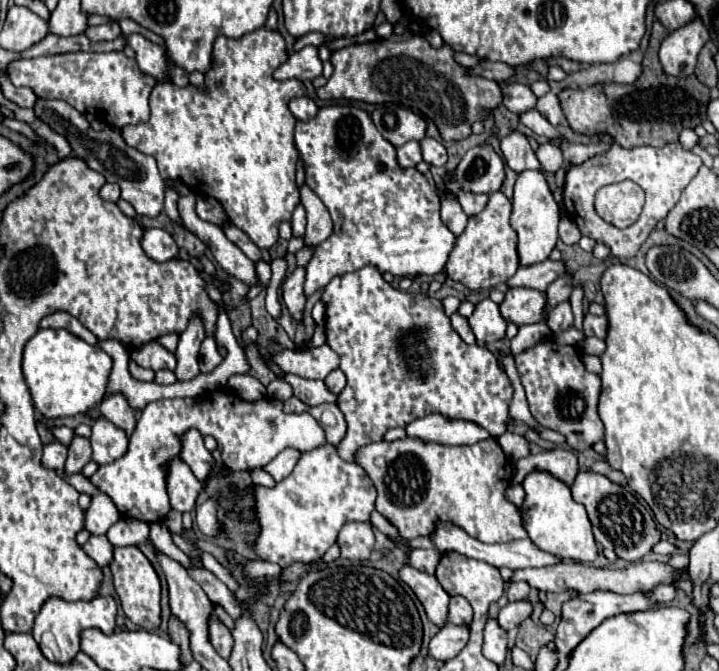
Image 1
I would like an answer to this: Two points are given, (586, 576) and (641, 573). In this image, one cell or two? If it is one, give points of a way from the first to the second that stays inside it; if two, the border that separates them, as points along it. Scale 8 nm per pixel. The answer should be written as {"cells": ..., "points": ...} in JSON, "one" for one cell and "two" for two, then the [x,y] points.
{"cells":"one","points":[[614,576]]}

